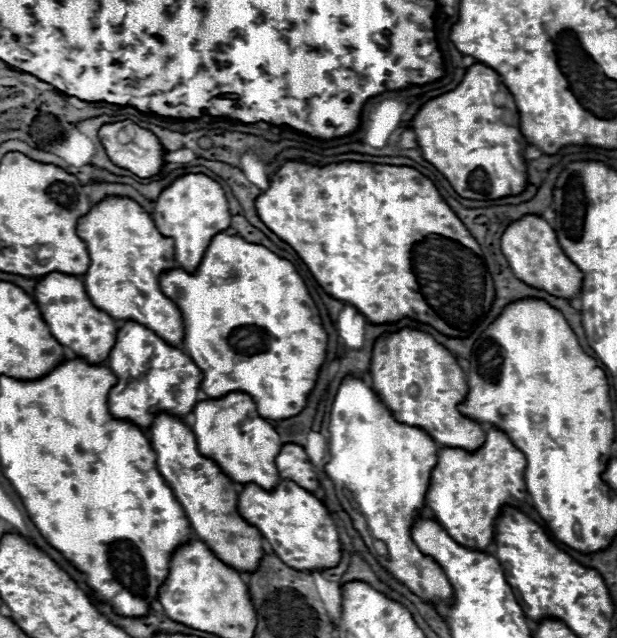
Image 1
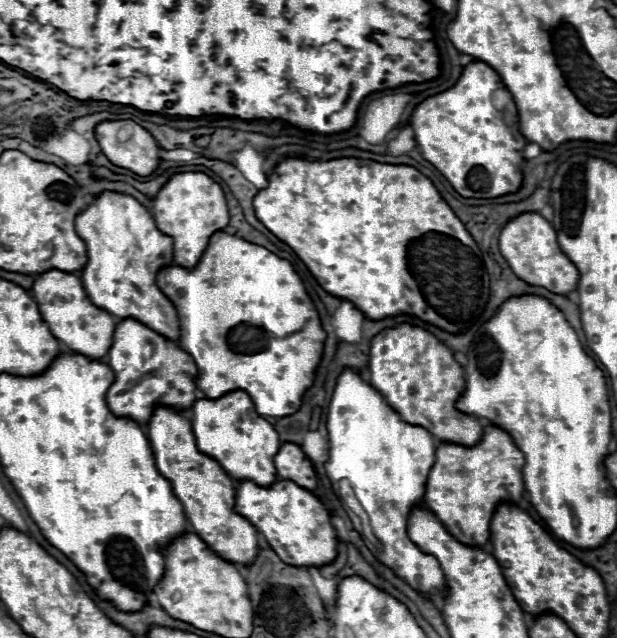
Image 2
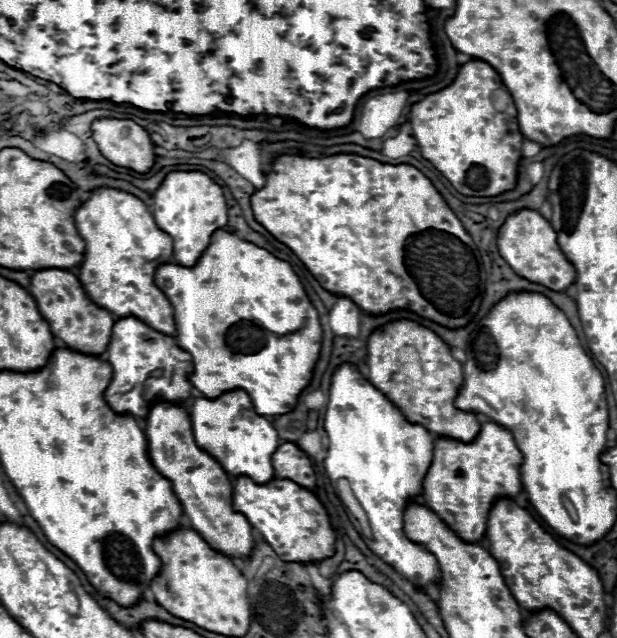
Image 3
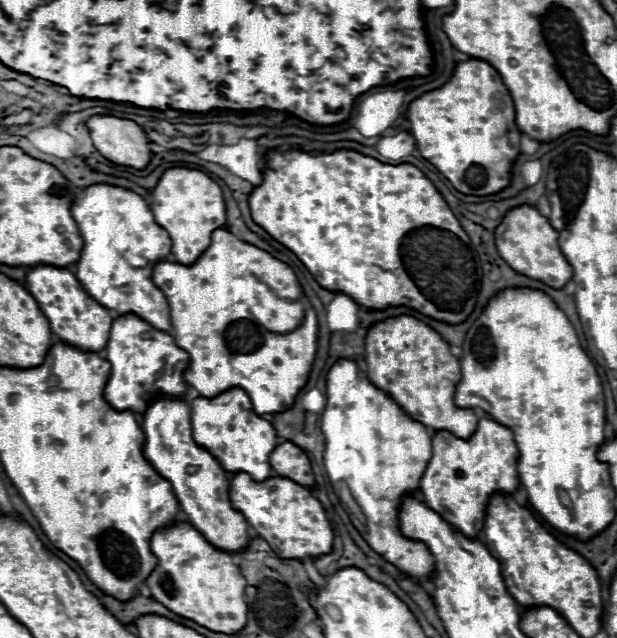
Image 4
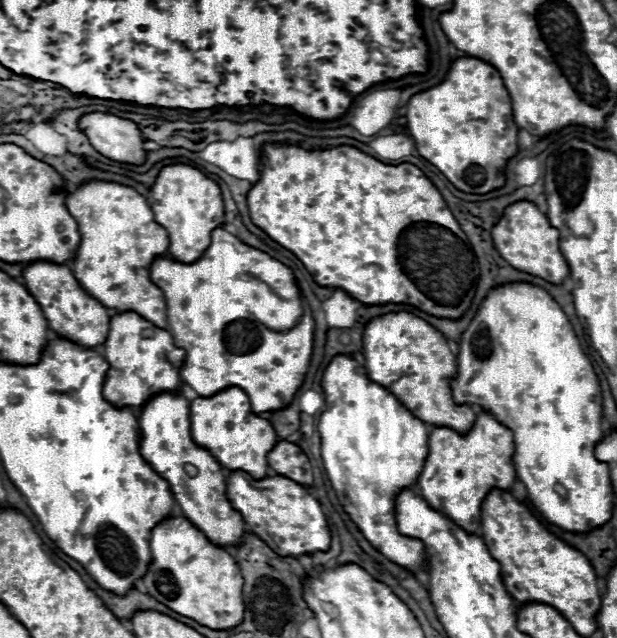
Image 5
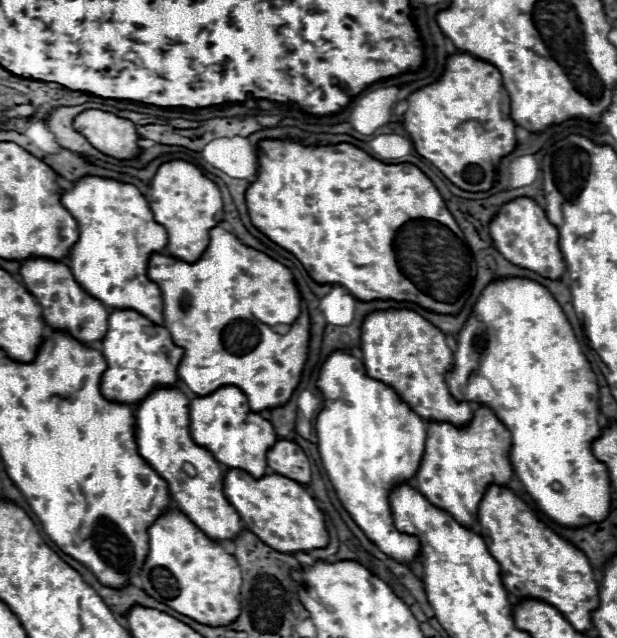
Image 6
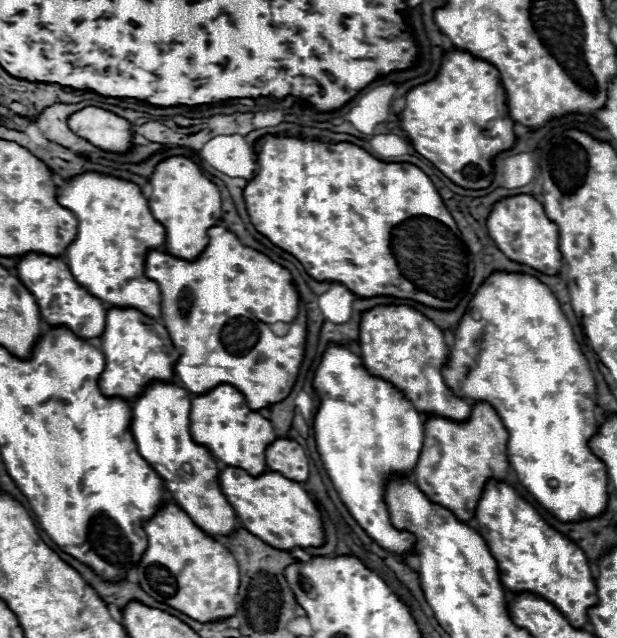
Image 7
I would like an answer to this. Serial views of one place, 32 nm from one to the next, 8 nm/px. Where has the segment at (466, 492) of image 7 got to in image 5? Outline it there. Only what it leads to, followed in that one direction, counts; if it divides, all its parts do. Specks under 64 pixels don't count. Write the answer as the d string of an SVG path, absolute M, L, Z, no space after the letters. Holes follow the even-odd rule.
M482 410L478 414L478 418L476 418L474 428L466 436L460 436L450 428L432 428L428 444L430 444L430 456L426 458L424 470L422 470L420 478L418 478L420 494L424 496L428 506L442 512L456 526L460 526L468 534L476 534L476 530L480 528L480 520L482 520L482 502L488 496L488 492L492 488L510 490L514 480L516 480L516 468L512 464L512 452L514 452L514 448L512 448L512 432L508 432L508 428L504 428L492 414Z

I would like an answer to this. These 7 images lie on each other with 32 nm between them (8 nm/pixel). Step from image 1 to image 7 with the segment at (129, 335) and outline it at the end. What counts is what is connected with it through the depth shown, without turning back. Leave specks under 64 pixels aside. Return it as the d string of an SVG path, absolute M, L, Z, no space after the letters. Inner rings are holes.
M110 308L106 314L106 330L100 338L102 354L106 358L106 368L100 374L98 386L104 396L108 398L122 398L126 402L136 400L144 388L158 380L158 382L174 382L172 364L176 364L176 348L172 348L172 340L168 340L168 330L144 316L134 308Z

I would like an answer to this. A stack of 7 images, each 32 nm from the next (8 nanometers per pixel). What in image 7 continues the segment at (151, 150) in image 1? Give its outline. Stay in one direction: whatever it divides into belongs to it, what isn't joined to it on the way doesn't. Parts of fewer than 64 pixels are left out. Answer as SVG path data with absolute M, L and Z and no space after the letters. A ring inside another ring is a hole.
M88 106L72 114L68 120L68 126L72 128L72 132L86 138L88 142L92 142L96 148L104 152L126 154L134 146L132 124L102 108Z

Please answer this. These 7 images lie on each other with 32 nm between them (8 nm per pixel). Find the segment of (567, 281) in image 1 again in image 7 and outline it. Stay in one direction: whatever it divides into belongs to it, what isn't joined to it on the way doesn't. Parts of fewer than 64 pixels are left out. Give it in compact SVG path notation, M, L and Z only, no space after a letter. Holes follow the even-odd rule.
M520 194L520 196L512 196L512 198L498 202L492 214L488 216L486 226L488 226L488 234L494 240L494 244L512 262L530 266L548 276L560 274L562 256L558 250L558 226L548 220L542 204L536 198L528 194Z

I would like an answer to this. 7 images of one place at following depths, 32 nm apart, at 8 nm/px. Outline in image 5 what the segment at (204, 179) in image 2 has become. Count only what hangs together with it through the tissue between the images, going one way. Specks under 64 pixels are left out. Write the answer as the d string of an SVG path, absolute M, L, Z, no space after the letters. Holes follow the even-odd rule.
M186 164L164 166L150 190L150 208L154 220L166 228L170 238L170 254L174 260L192 264L210 246L210 232L224 224L224 200L220 186L200 170Z

